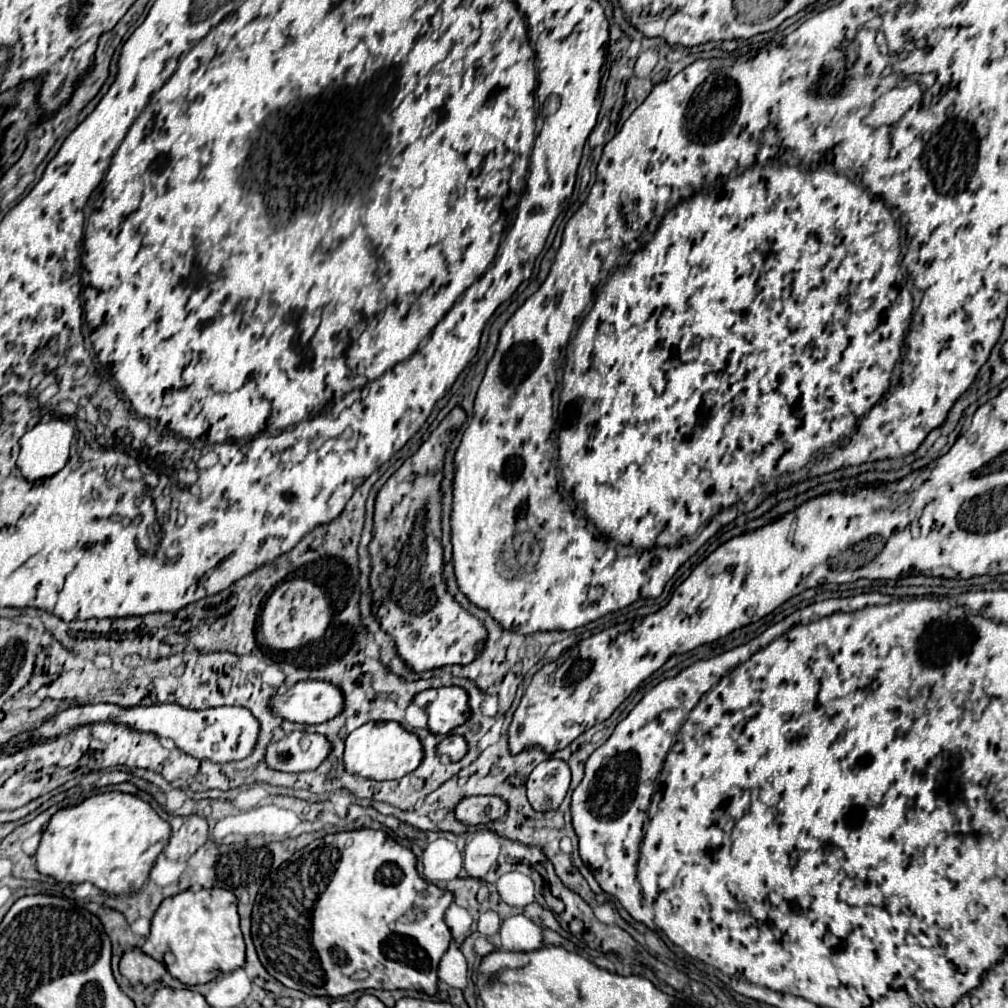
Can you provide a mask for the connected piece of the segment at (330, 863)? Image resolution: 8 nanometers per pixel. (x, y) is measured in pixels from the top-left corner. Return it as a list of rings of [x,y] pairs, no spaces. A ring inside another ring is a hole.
[[[359,828],[359,830],[345,830],[345,832],[335,832],[327,834],[323,838],[313,840],[305,848],[297,850],[285,864],[279,866],[273,878],[267,878],[263,886],[259,888],[253,904],[253,916],[251,916],[251,938],[257,950],[257,956],[263,964],[263,968],[277,978],[283,986],[301,990],[305,994],[313,996],[329,996],[329,998],[339,998],[347,996],[355,990],[367,990],[367,988],[381,988],[381,990],[397,990],[397,988],[413,988],[421,990],[427,994],[437,992],[437,964],[441,956],[445,954],[449,942],[451,942],[451,932],[443,920],[445,910],[453,902],[453,894],[449,890],[443,890],[431,882],[425,882],[419,872],[417,872],[417,858],[415,854],[397,844],[393,838],[387,836],[383,830],[373,830],[373,828]]]

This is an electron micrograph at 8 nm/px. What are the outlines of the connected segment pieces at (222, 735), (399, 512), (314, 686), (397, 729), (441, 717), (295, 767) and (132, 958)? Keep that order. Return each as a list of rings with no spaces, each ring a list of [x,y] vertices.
[[[91,704],[91,706],[75,706],[53,720],[49,720],[43,728],[39,728],[35,734],[51,738],[61,734],[67,726],[81,726],[81,724],[91,724],[99,720],[115,720],[129,724],[135,730],[143,732],[155,732],[159,738],[173,738],[175,744],[195,756],[195,758],[205,758],[211,762],[233,762],[233,760],[243,760],[247,758],[259,736],[259,720],[245,708],[241,706],[219,706],[219,708],[207,708],[207,710],[181,710],[179,706],[173,704],[153,704],[145,708],[119,708],[115,704]]]
[[[455,406],[419,450],[381,486],[375,500],[375,532],[369,544],[373,614],[397,642],[401,658],[417,672],[447,664],[469,664],[487,642],[485,624],[447,592],[443,578],[443,464],[449,444],[465,420],[465,410]]]
[[[305,680],[277,694],[271,704],[273,710],[289,722],[323,724],[345,710],[345,696],[341,688],[331,682]]]
[[[367,722],[345,740],[345,770],[371,780],[395,780],[411,774],[423,762],[425,750],[417,734],[407,732],[399,722]]]
[[[443,686],[423,690],[413,700],[429,714],[429,730],[435,734],[449,734],[453,728],[469,720],[469,696],[459,686]]]
[[[291,732],[267,746],[269,768],[283,772],[315,770],[331,754],[331,742],[323,734]]]
[[[133,948],[123,954],[119,970],[131,984],[143,984],[143,986],[159,982],[167,972],[163,962],[153,960],[151,956],[143,954],[139,948]]]

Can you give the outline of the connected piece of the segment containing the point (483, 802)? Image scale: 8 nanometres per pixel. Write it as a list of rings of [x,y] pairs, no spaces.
[[[499,796],[463,798],[455,808],[455,818],[463,824],[487,824],[507,814],[507,804]]]

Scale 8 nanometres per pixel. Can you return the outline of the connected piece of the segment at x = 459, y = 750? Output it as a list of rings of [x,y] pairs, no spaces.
[[[449,734],[445,740],[441,740],[441,744],[437,746],[439,752],[447,754],[453,762],[459,762],[465,754],[467,754],[467,740],[463,736],[457,736],[457,734]]]

